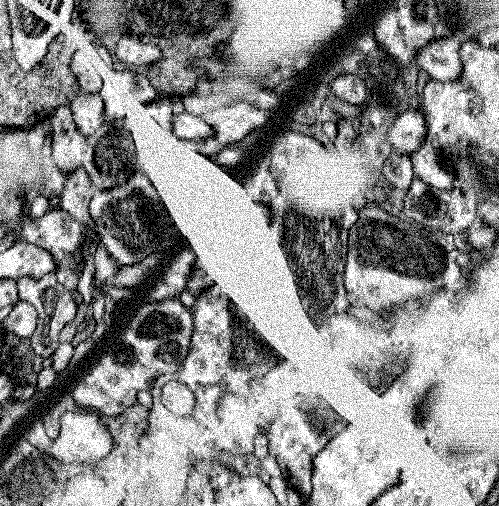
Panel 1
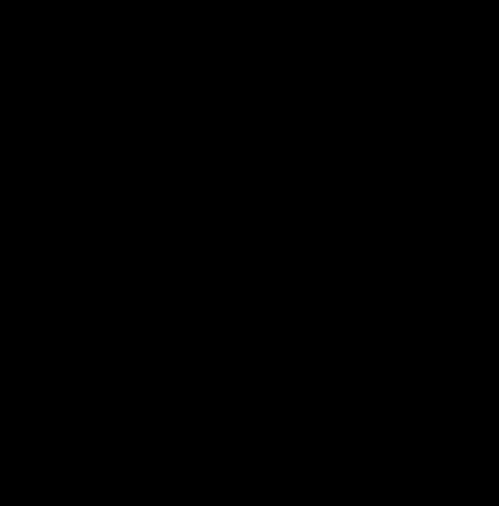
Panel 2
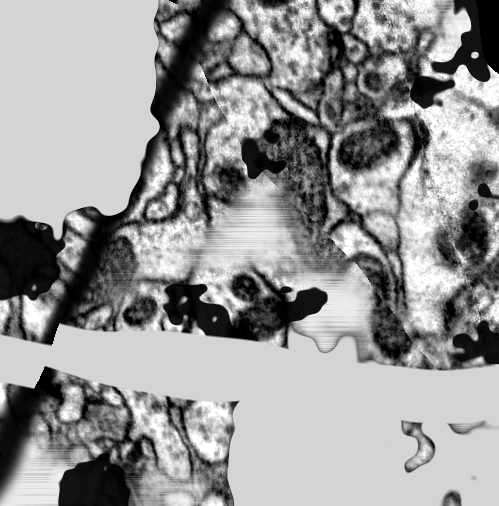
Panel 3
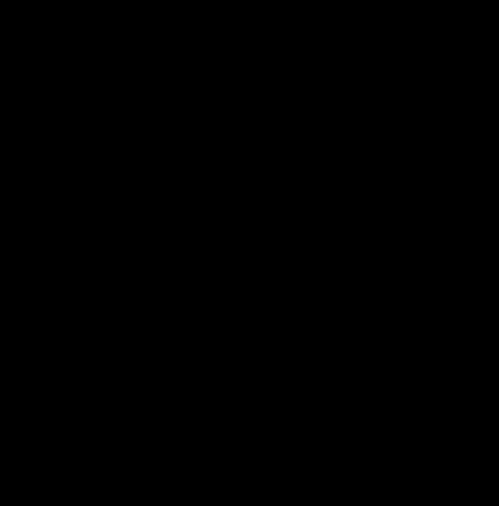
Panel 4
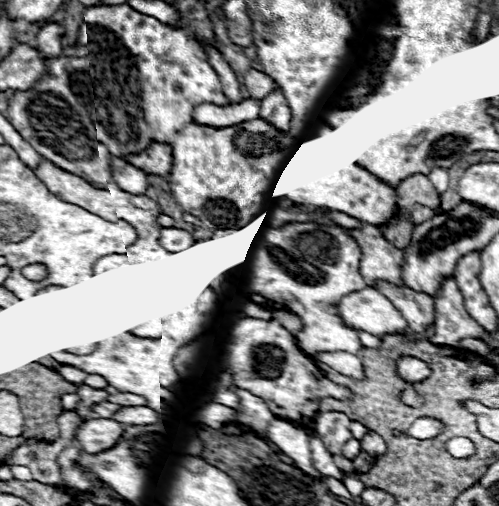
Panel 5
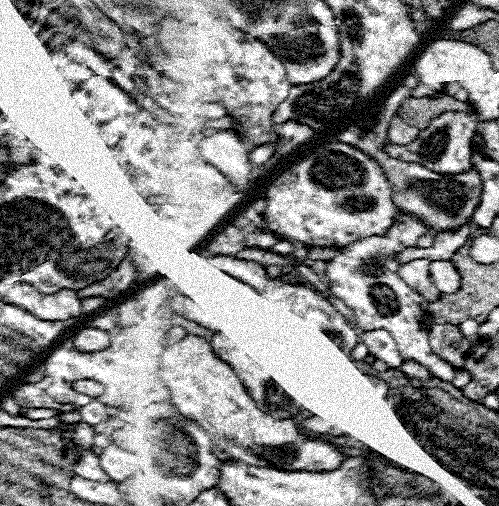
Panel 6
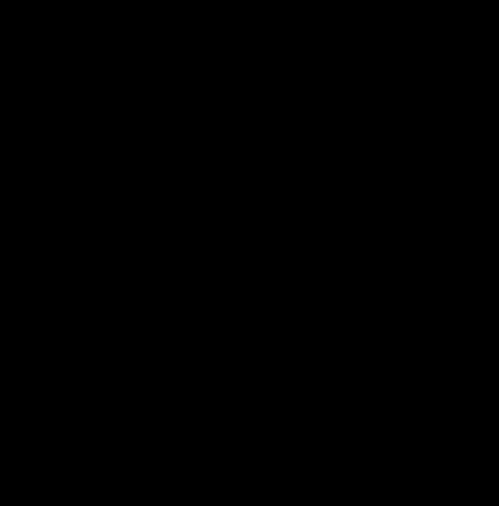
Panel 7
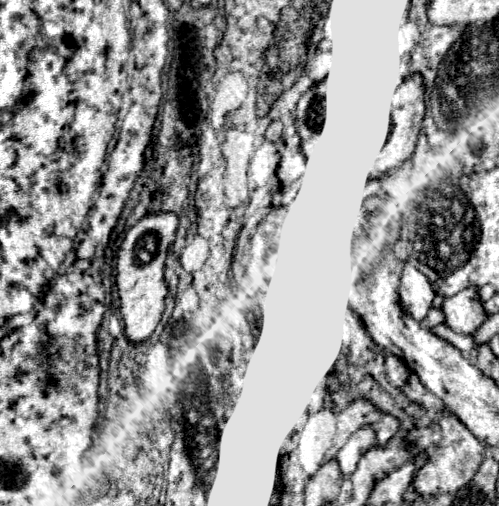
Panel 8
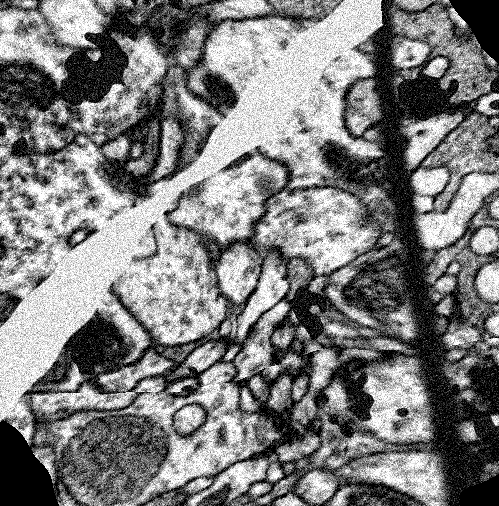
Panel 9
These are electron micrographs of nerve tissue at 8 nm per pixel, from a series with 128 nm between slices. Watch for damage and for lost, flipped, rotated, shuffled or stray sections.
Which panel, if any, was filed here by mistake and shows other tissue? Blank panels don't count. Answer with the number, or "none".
8

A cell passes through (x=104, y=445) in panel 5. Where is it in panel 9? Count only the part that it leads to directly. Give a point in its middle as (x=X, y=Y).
(x=293, y=505)

